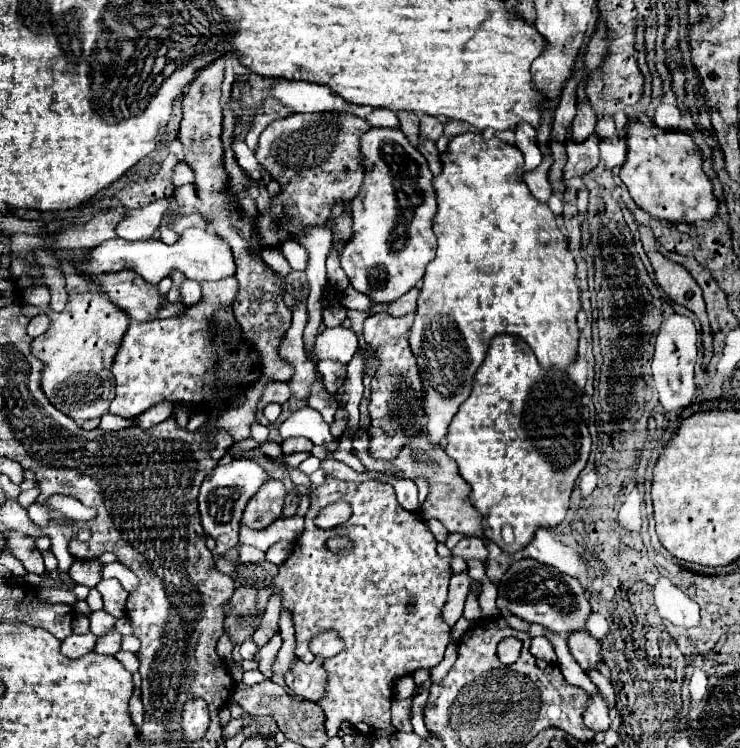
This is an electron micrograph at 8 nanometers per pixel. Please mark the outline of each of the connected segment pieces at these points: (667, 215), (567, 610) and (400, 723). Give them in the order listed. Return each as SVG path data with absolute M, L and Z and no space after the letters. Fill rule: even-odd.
M629 122L625 128L627 160L621 166L621 180L639 208L661 222L703 222L717 214L717 200L711 192L711 182L701 170L701 152L689 134L679 130L663 130Z
M531 558L513 562L509 570L503 574L497 590L499 590L497 596L499 610L507 610L529 624L541 624L557 634L583 630L585 620L591 614L591 604L587 602L585 590L577 578L561 574L557 568L545 566Z
M411 698L399 700L391 704L393 712L393 726L401 732L411 732L411 720L409 720L409 708L411 708Z

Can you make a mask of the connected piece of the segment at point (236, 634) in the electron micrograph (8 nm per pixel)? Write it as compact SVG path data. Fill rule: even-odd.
M229 616L225 618L225 628L229 630L233 644L241 644L253 636L255 626L259 626L259 622L261 616Z

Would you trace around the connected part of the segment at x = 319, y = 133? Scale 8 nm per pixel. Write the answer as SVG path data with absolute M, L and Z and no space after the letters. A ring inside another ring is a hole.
M327 112L327 114L291 114L287 118L275 120L269 124L261 136L259 136L259 146L255 150L257 162L271 174L275 182L281 184L281 192L271 200L269 210L261 212L255 218L255 230L259 232L259 240L263 240L265 248L275 248L281 246L287 240L301 242L305 228L311 226L321 226L331 218L331 210L335 204L343 204L343 212L333 220L333 240L335 242L347 242L351 238L351 212L349 212L349 202L357 196L361 182L363 182L363 168L359 164L359 140L361 134L367 132L371 126L367 120L357 118L347 112ZM285 228L285 236L277 236L275 230Z

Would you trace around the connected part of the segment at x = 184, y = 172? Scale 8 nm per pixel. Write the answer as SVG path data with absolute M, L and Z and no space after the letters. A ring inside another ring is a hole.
M179 162L175 168L173 168L173 184L175 186L183 186L183 184L191 184L193 182L193 174L191 174L191 168L187 168L187 164Z

